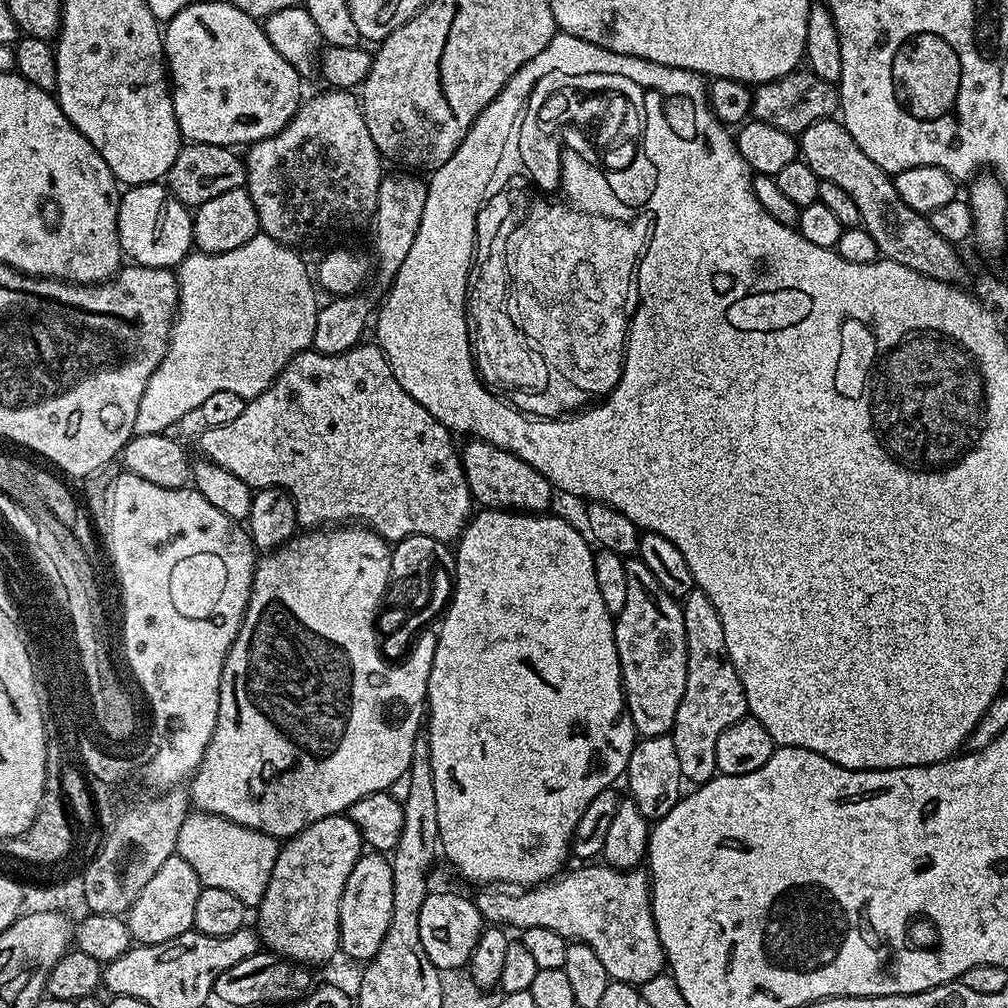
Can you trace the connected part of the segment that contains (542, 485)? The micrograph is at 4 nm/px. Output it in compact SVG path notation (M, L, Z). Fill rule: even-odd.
M475 438L467 441L469 444L463 445L460 452L460 461L466 474L466 482L472 491L473 501L481 509L499 508L501 510L511 510L514 512L531 512L533 514L544 514L549 511L552 504L554 489L550 481L530 462L522 462L518 454L510 450L502 450L485 440Z

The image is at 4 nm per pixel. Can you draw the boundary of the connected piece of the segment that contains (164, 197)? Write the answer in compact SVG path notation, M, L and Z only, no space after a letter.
M163 183L138 184L129 187L121 195L120 209L118 210L118 238L120 239L121 253L131 263L150 266L151 268L175 269L184 260L189 252L193 251L192 243L193 213Z

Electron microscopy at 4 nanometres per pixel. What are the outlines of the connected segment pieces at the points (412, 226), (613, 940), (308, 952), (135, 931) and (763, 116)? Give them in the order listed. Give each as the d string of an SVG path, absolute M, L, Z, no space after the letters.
M392 170L390 174L385 173L379 182L378 202L376 212L372 219L374 226L374 254L372 253L372 273L370 283L359 292L350 296L337 296L329 299L329 303L324 303L319 307L315 318L314 338L312 339L313 349L328 356L344 353L346 350L355 347L361 341L361 336L367 322L371 321L375 310L379 307L380 301L387 291L392 287L394 278L397 277L398 270L402 268L403 262L410 254L411 243L418 232L419 223L422 222L422 212L426 206L426 194L428 193L427 183L415 173L408 170Z
M600 862L576 867L580 868L574 869L573 872L565 871L542 884L533 884L523 890L505 890L500 886L481 887L477 891L480 893L475 893L474 896L476 908L492 926L507 926L509 929L516 928L515 930L523 930L530 926L546 926L546 930L562 934L569 942L590 946L590 950L594 950L594 954L602 958L602 966L606 966L609 977L614 980L639 986L650 982L650 978L654 978L659 972L665 971L664 947L654 926L649 873L644 870L610 868Z
M347 814L322 818L291 837L281 847L274 862L274 870L270 874L270 882L266 886L266 894L258 905L260 917L257 918L255 927L258 929L261 945L275 955L305 966L324 964L332 955L337 955L340 952L342 890L346 890L346 878L350 878L350 870L354 870L354 862L358 862L360 855L360 831L358 826L354 826L354 822L350 822Z
M178 854L168 857L127 910L126 923L133 941L137 945L161 944L170 942L170 938L178 938L178 934L193 931L194 905L198 903L201 887L198 874L194 874L194 866L190 866L190 862Z
M797 70L777 80L759 85L752 93L750 116L753 120L778 126L778 130L799 134L820 120L835 117L839 103L840 93L833 81L818 78L811 70Z

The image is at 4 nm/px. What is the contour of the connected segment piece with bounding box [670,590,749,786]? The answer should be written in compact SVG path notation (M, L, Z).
M694 590L689 596L683 597L682 607L686 626L688 669L686 690L682 694L682 702L678 706L670 735L678 754L681 777L687 783L689 780L689 785L699 786L718 774L714 754L722 730L749 715L749 710L738 670L734 670L734 662L730 662L730 650L726 650L726 634L722 634L722 618L718 618L714 602L710 602L704 592Z

